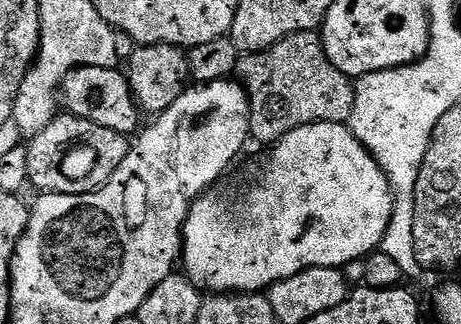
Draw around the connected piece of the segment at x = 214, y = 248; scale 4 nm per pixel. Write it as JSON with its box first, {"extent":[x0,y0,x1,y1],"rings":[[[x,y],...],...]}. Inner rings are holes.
{"extent":[180,122,394,294],"rings":[[[321,122],[320,124],[301,126],[288,132],[279,142],[273,143],[272,148],[267,150],[270,150],[267,154],[262,154],[255,162],[248,163],[239,178],[215,185],[190,204],[186,225],[182,228],[184,245],[180,262],[183,267],[186,265],[184,273],[198,287],[199,291],[241,292],[244,294],[266,292],[274,283],[288,280],[288,276],[296,276],[296,272],[304,272],[308,268],[316,268],[317,266],[346,268],[349,262],[356,261],[355,263],[357,263],[359,260],[365,259],[382,245],[382,238],[386,235],[386,229],[390,227],[390,218],[394,214],[394,192],[390,189],[390,182],[386,179],[386,174],[380,168],[380,164],[376,164],[376,160],[366,151],[364,144],[360,144],[360,140],[356,140],[349,125],[340,122]]]}

